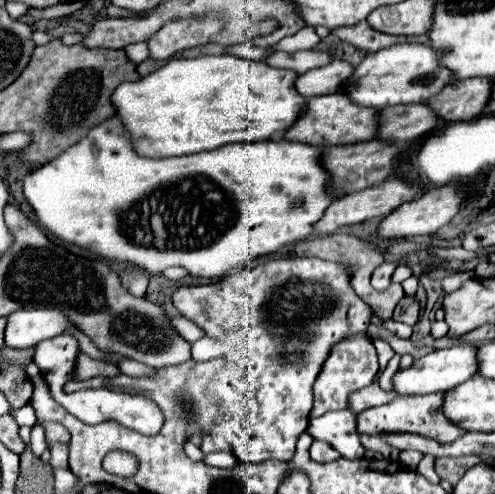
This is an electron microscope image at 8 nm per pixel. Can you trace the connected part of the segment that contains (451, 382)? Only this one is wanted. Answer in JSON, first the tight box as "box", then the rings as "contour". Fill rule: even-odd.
{"box":[394,344,478,394],"contour":[[[456,344],[452,348],[436,350],[420,360],[416,360],[410,368],[394,374],[394,390],[398,394],[432,394],[432,392],[446,392],[476,374],[476,352],[478,348],[472,344]]]}

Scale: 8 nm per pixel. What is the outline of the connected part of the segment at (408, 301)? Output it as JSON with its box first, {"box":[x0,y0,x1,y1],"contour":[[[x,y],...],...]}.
{"box":[392,296,422,326],"contour":[[[404,296],[404,298],[398,302],[392,320],[404,322],[404,324],[408,324],[408,326],[414,326],[414,324],[418,322],[420,308],[422,308],[422,306],[420,306],[420,300],[416,300],[416,296]]]}

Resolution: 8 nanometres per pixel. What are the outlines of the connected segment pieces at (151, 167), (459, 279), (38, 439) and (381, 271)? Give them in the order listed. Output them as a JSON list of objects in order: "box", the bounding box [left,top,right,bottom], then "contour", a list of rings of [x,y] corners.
[{"box":[24,116,338,278],"contour":[[[112,116],[98,124],[98,128],[92,128],[78,144],[66,148],[58,160],[32,170],[24,178],[24,196],[42,228],[104,258],[140,266],[150,274],[160,274],[170,266],[182,266],[192,276],[222,278],[282,246],[314,236],[314,224],[322,218],[330,202],[338,198],[332,196],[330,174],[322,168],[320,158],[322,150],[318,146],[284,138],[228,144],[190,156],[148,158],[134,150],[120,116]]]},{"box":[444,270,476,292],"contour":[[[466,270],[466,272],[458,272],[458,274],[452,274],[452,276],[446,276],[446,280],[444,280],[444,292],[458,290],[470,278],[476,278],[476,270]]]},{"box":[30,426,48,456],"contour":[[[34,426],[32,428],[32,440],[30,440],[30,448],[36,456],[40,456],[48,446],[46,446],[46,438],[44,438],[44,428],[42,426]]]},{"box":[372,262,398,290],"contour":[[[384,262],[382,266],[378,266],[372,274],[372,286],[380,290],[387,289],[392,284],[392,274],[396,266],[398,262]]]}]

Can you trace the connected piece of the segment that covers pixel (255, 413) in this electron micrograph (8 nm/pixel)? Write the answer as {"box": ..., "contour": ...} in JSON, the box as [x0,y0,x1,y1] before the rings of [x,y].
{"box":[172,258,370,464],"contour":[[[320,258],[268,260],[268,262],[258,264],[258,266],[254,266],[254,268],[248,268],[248,270],[242,270],[242,272],[238,272],[238,274],[226,276],[224,280],[214,282],[214,284],[206,284],[206,286],[180,286],[180,288],[172,294],[172,304],[176,306],[176,310],[178,310],[182,316],[186,316],[186,318],[192,320],[194,324],[198,324],[198,326],[206,332],[206,336],[210,336],[212,340],[216,340],[216,346],[218,346],[218,356],[212,358],[212,360],[218,360],[220,366],[214,370],[212,376],[208,376],[206,396],[210,398],[210,402],[218,404],[218,416],[220,416],[220,420],[214,422],[206,432],[201,432],[201,435],[206,436],[206,434],[210,434],[210,436],[222,438],[224,442],[230,444],[231,451],[216,450],[216,452],[234,452],[234,456],[236,456],[240,463],[247,464],[258,462],[258,460],[266,460],[266,458],[290,460],[290,458],[294,456],[298,436],[308,428],[308,414],[310,414],[310,408],[312,408],[312,402],[314,402],[312,384],[314,384],[314,380],[316,380],[316,376],[318,376],[318,372],[320,372],[320,368],[322,368],[322,364],[324,364],[330,348],[332,348],[338,340],[344,340],[346,336],[350,336],[352,332],[354,332],[354,334],[366,332],[366,330],[368,330],[368,324],[370,324],[370,308],[368,308],[366,302],[362,302],[362,300],[356,296],[356,292],[352,290],[352,286],[350,286],[350,274],[346,272],[346,268],[340,266],[340,264],[334,264],[334,262],[320,260]]]}

